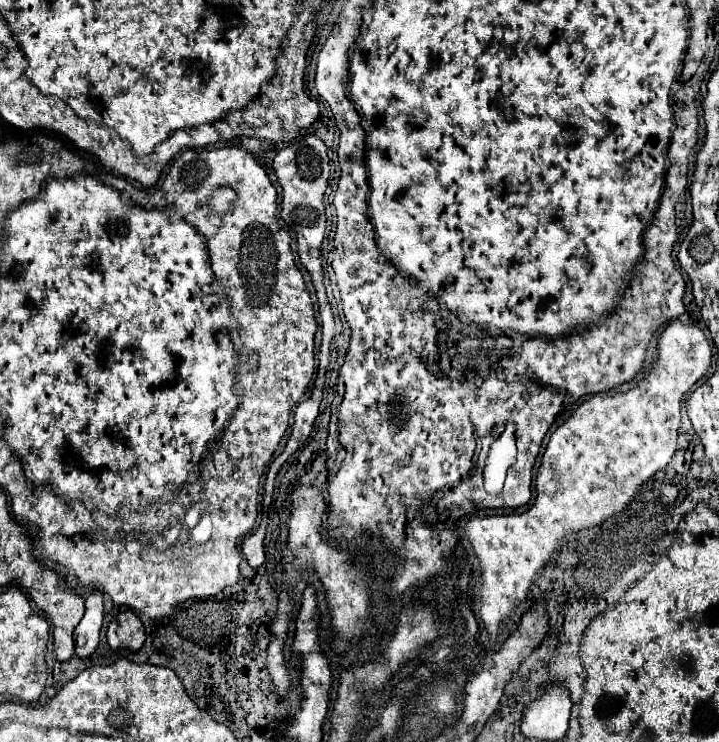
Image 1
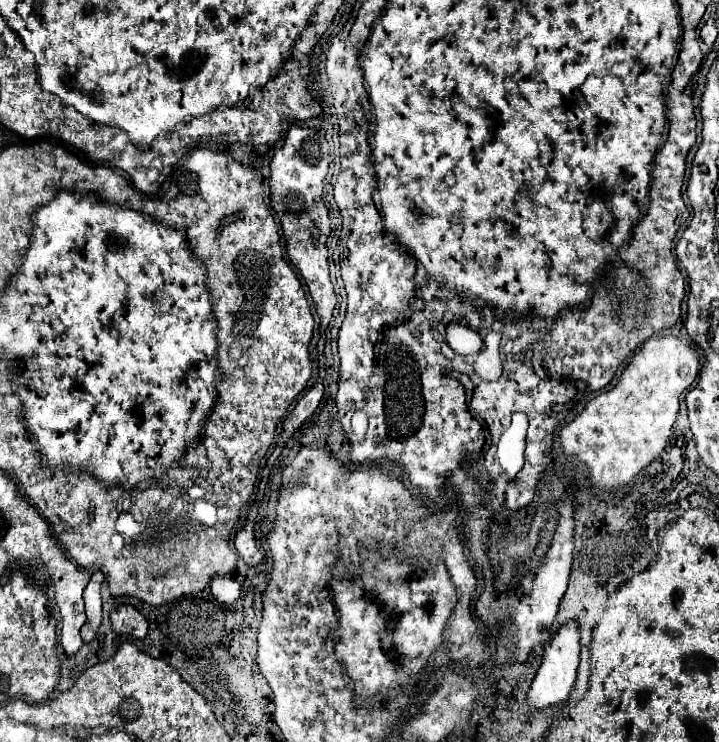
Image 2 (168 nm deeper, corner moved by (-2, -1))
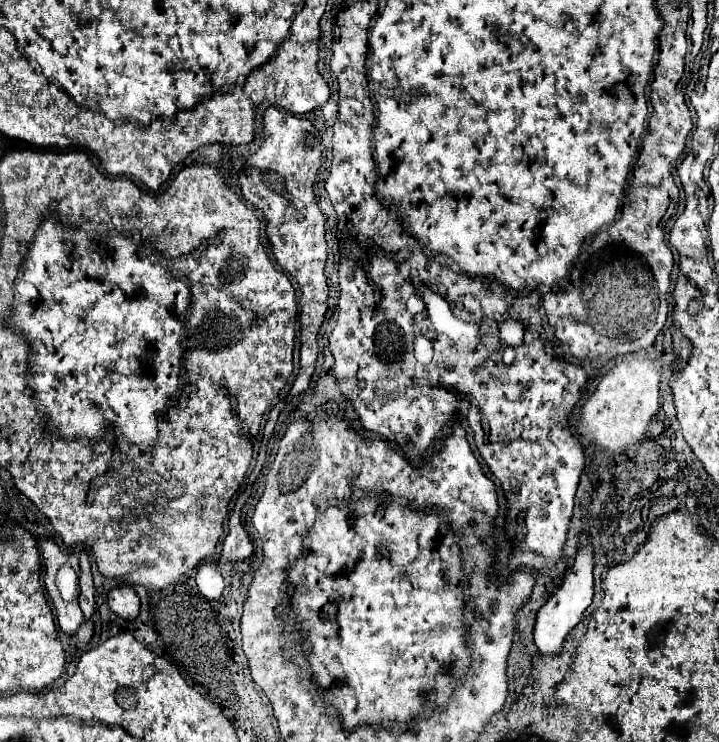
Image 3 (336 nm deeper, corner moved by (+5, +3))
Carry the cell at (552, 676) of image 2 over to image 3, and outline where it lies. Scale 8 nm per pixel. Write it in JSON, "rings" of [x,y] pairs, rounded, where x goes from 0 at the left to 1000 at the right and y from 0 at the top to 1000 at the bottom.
{"rings":[[[816,722],[808,725],[808,739],[800,749],[800,760],[789,768],[783,790],[764,806],[764,811],[747,825],[747,838],[744,838],[744,871],[750,873],[752,884],[769,887],[780,881],[786,863],[791,852],[805,841],[811,833],[811,825],[819,819],[825,809],[825,739],[816,728]]]}

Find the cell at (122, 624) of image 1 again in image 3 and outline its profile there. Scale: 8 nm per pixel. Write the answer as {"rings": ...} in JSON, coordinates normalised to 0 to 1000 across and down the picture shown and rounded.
{"rings":[[[182,790],[157,792],[152,798],[152,819],[163,830],[185,838],[193,830],[193,806],[191,806],[191,801],[188,801],[188,795]]]}

